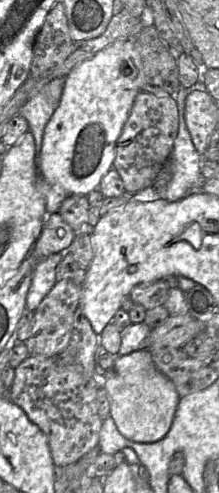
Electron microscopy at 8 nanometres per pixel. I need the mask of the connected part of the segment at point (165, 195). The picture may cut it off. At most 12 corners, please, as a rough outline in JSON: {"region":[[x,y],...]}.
{"region":[[190,88],[174,95],[179,129],[161,199],[179,201],[203,192],[200,165],[185,119]]}

